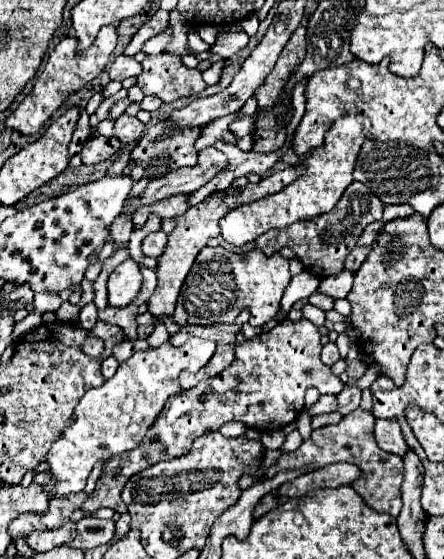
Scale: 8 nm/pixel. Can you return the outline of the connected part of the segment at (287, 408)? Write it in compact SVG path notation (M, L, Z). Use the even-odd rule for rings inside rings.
M283 319L271 331L261 333L253 339L247 339L243 333L237 335L235 345L235 361L227 371L199 383L189 391L181 391L167 401L167 407L159 413L159 419L147 431L147 439L135 451L125 451L123 455L115 455L105 463L105 469L99 485L107 489L105 497L93 495L83 503L87 513L99 507L111 507L117 513L125 513L127 507L121 501L121 491L129 477L135 473L167 459L175 459L191 451L193 441L207 433L217 431L227 421L241 421L251 429L259 431L275 431L293 423L295 417L303 411L303 395L307 387L317 387L319 393L341 393L345 387L343 381L331 373L329 365L319 359L321 341L319 331L311 321L289 321Z

